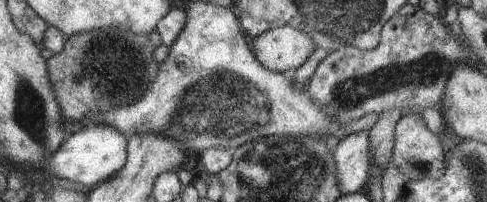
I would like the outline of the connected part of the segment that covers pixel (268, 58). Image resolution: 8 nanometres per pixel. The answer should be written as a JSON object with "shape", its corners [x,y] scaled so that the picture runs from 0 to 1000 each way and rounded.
{"shape":[[[577,129],[550,144],[522,183],[520,248],[548,342],[579,361],[595,401],[608,342],[653,243],[643,193],[624,149]]]}

